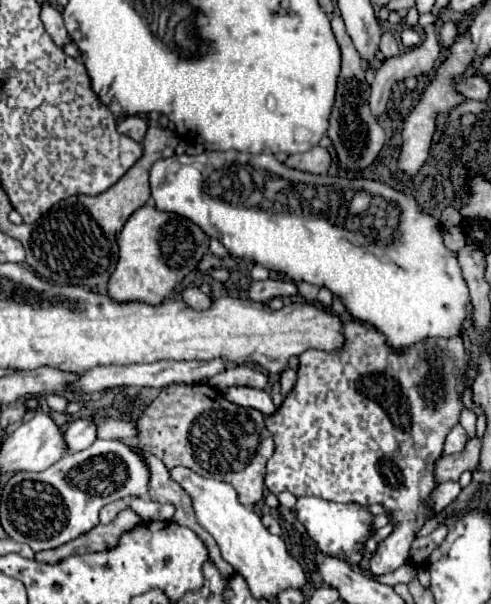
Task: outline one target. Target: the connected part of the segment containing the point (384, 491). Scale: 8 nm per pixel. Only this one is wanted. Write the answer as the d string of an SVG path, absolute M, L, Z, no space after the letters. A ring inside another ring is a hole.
M350 320L346 324L346 330L344 330L344 336L346 336L346 342L340 350L336 352L324 352L324 350L306 350L304 354L300 354L300 366L298 366L298 382L294 386L294 390L284 398L282 402L282 408L278 412L274 412L272 416L266 418L266 428L272 432L274 436L274 442L276 442L276 450L272 454L272 458L268 460L268 472L266 472L266 486L272 494L280 494L284 490L288 490L290 494L294 494L296 498L298 496L320 496L320 498L326 498L326 500L332 500L332 502L356 502L356 504L380 504L388 514L390 514L390 522L394 524L394 530L392 534L382 540L372 558L370 558L370 568L374 574L385 574L396 570L408 561L410 544L414 542L416 538L416 532L424 526L426 520L432 518L432 510L430 510L430 494L436 490L438 482L434 478L434 468L436 468L436 460L442 456L442 446L444 446L444 440L448 436L448 432L452 430L454 424L458 424L458 416L464 408L462 404L462 390L464 390L464 376L462 376L462 368L466 364L466 352L464 352L464 342L462 338L428 338L416 346L412 346L408 350L408 354L404 356L396 356L388 350L388 344L384 340L384 336L368 326L368 324L362 324L358 320ZM390 436L396 446L386 446L382 448L384 444L384 438Z

